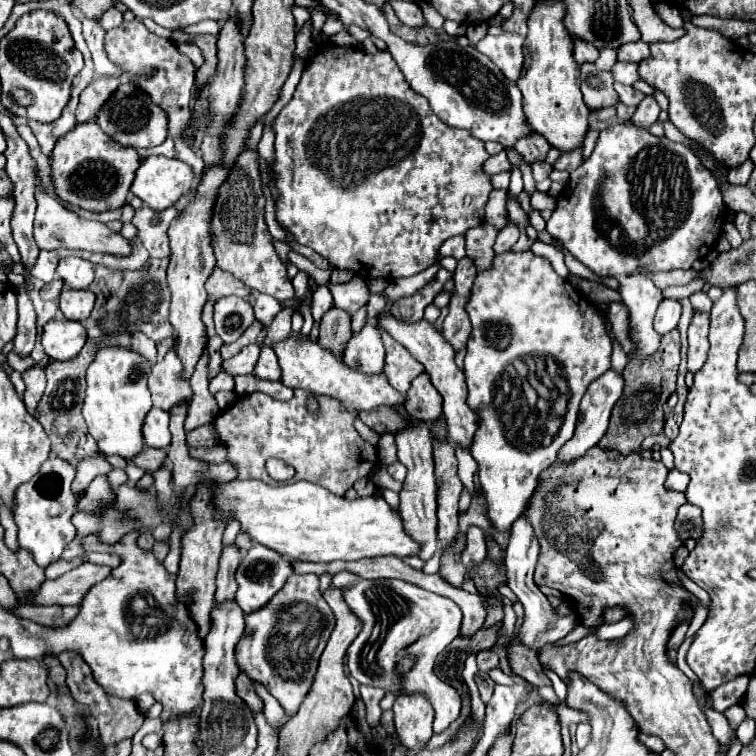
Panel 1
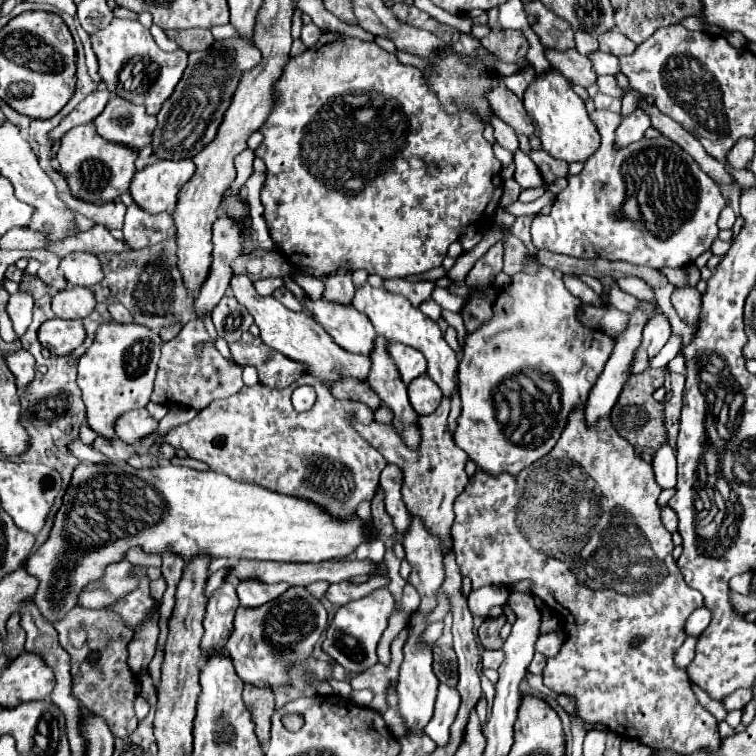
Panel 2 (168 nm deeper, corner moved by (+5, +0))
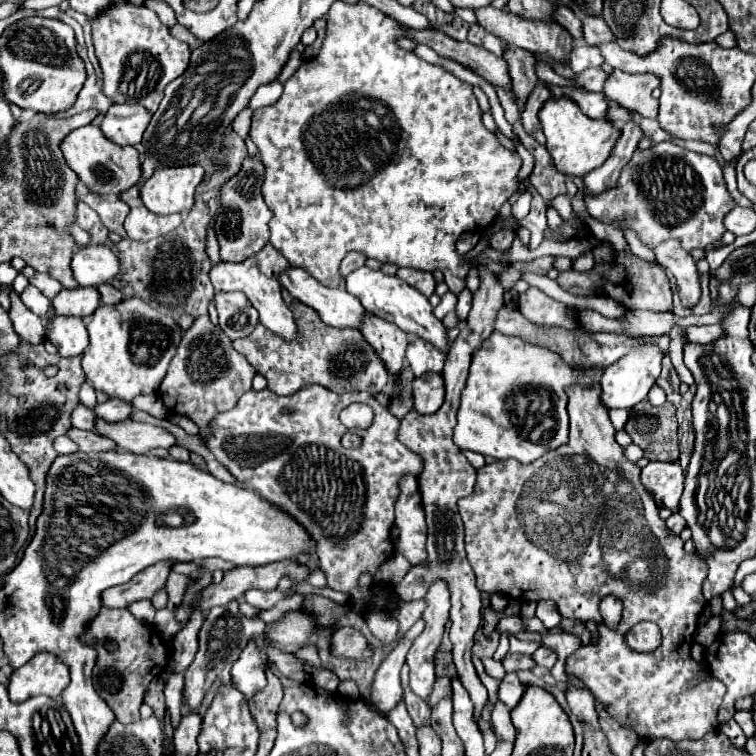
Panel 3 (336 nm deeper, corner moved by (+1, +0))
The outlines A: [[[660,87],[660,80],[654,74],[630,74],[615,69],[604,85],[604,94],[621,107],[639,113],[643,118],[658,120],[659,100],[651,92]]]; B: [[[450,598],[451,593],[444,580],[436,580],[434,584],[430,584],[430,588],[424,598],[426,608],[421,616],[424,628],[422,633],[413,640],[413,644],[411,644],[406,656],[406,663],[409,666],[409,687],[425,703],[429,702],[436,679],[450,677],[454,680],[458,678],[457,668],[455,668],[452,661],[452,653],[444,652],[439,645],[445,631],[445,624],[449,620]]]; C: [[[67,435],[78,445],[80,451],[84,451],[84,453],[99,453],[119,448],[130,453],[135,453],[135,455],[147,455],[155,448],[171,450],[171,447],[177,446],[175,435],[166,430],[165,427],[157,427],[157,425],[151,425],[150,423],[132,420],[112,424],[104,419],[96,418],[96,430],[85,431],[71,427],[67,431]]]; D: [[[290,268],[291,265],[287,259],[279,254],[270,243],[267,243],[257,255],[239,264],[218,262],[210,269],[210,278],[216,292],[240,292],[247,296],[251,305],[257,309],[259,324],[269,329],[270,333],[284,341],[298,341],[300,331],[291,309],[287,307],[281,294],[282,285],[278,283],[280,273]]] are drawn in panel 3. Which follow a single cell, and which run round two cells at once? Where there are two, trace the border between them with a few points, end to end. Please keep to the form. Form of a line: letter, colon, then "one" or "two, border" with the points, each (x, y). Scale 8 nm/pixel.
A: one
B: two, border (441, 649), (434, 654), (433, 659), (437, 678)
C: two, border (95, 432), (108, 436), (117, 447)
D: two, border (254, 257), (257, 267), (265, 275), (277, 279)

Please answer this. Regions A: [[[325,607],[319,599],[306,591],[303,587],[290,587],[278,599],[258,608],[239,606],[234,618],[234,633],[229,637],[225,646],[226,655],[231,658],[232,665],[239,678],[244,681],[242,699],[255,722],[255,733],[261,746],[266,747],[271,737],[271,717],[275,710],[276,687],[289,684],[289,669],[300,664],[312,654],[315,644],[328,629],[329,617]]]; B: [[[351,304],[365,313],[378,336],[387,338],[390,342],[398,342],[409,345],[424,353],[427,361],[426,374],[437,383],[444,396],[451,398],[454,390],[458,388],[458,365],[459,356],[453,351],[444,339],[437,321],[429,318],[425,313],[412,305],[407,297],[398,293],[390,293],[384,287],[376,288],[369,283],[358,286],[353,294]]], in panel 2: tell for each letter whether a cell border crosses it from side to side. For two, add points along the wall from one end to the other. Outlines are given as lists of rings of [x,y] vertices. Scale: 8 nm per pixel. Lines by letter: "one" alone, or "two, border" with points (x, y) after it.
A: two, border (245, 685), (249, 683), (259, 687), (275, 687)
B: one

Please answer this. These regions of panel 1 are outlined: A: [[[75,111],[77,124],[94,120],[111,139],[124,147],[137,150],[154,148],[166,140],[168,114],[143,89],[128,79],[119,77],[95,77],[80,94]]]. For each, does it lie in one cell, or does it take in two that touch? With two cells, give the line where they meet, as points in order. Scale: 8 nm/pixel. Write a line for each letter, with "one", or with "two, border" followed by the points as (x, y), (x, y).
A: two, border (123, 80), (100, 105), (94, 115), (94, 119)

